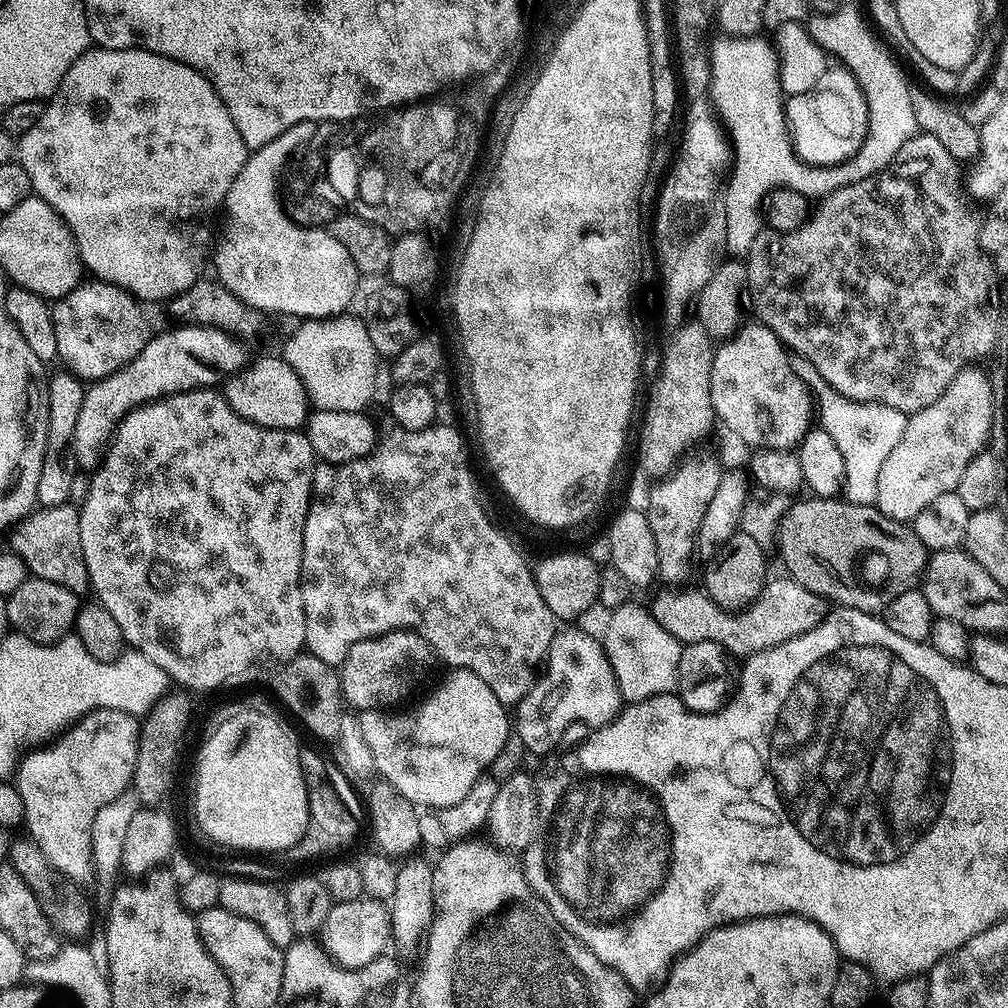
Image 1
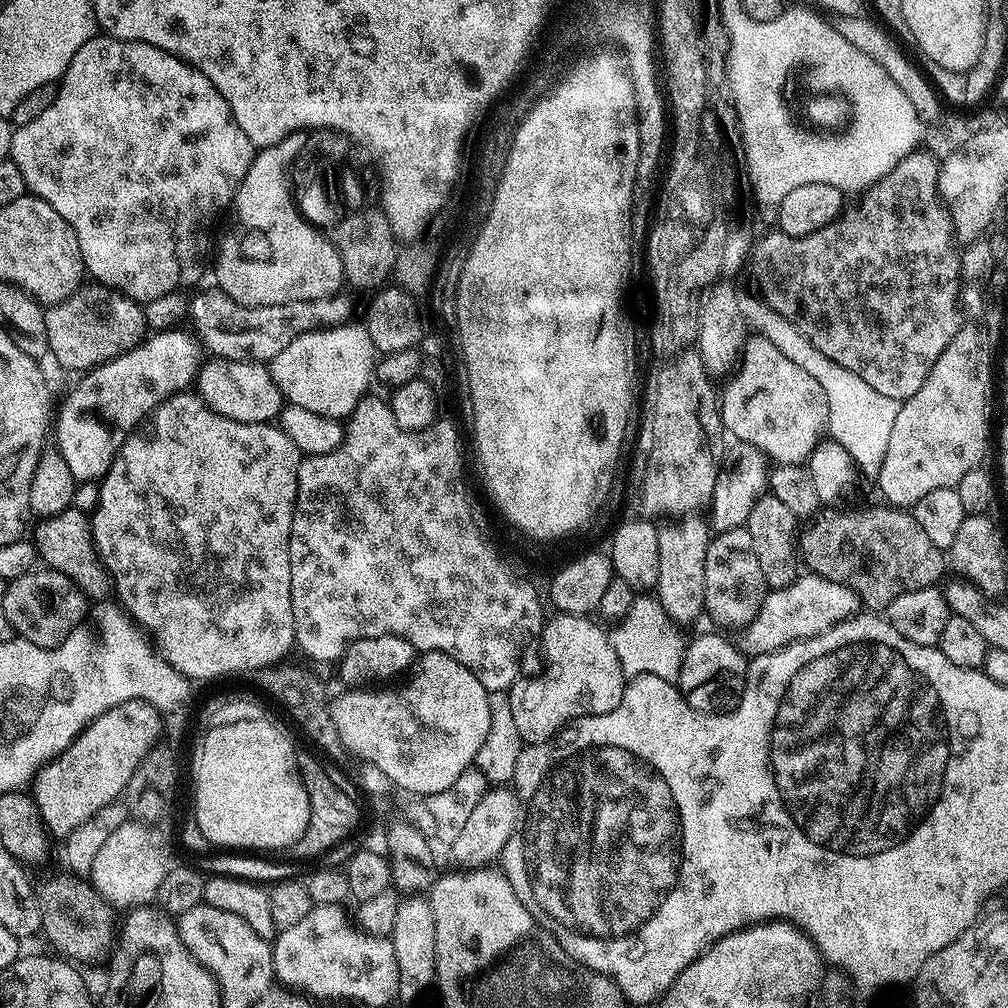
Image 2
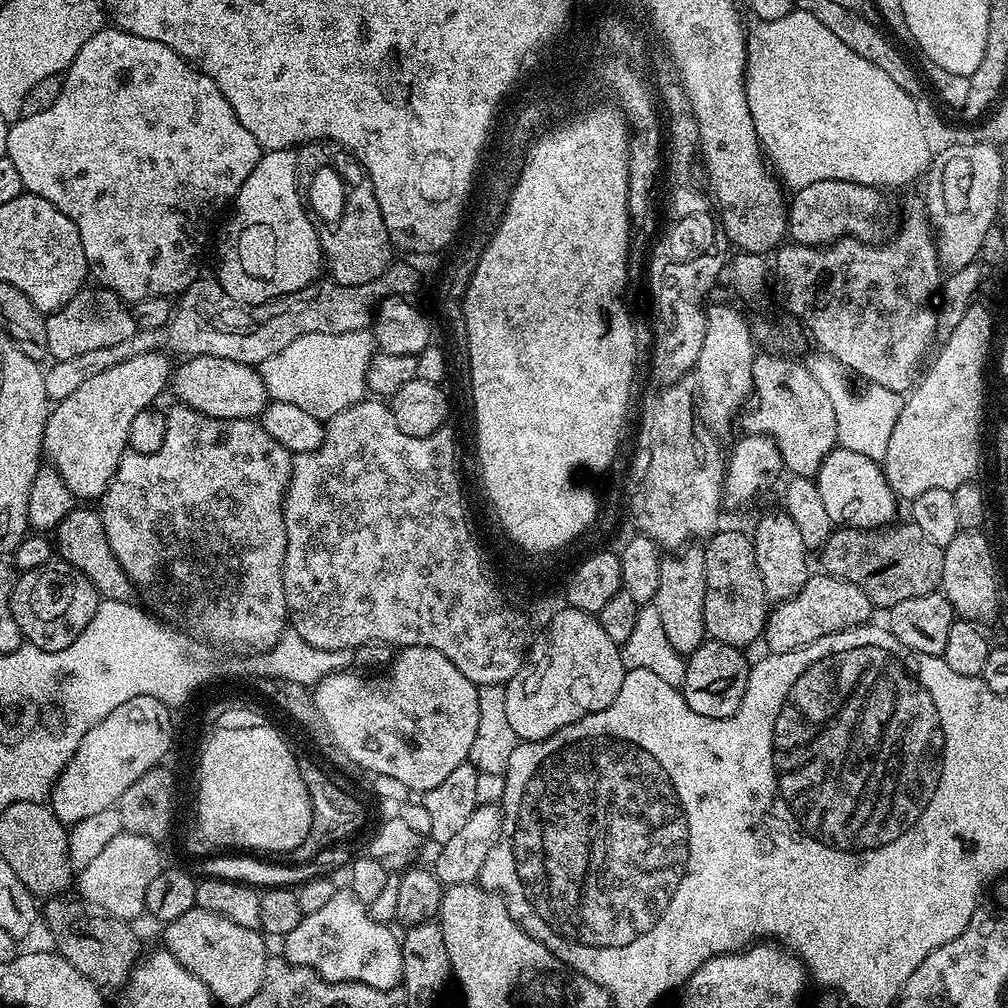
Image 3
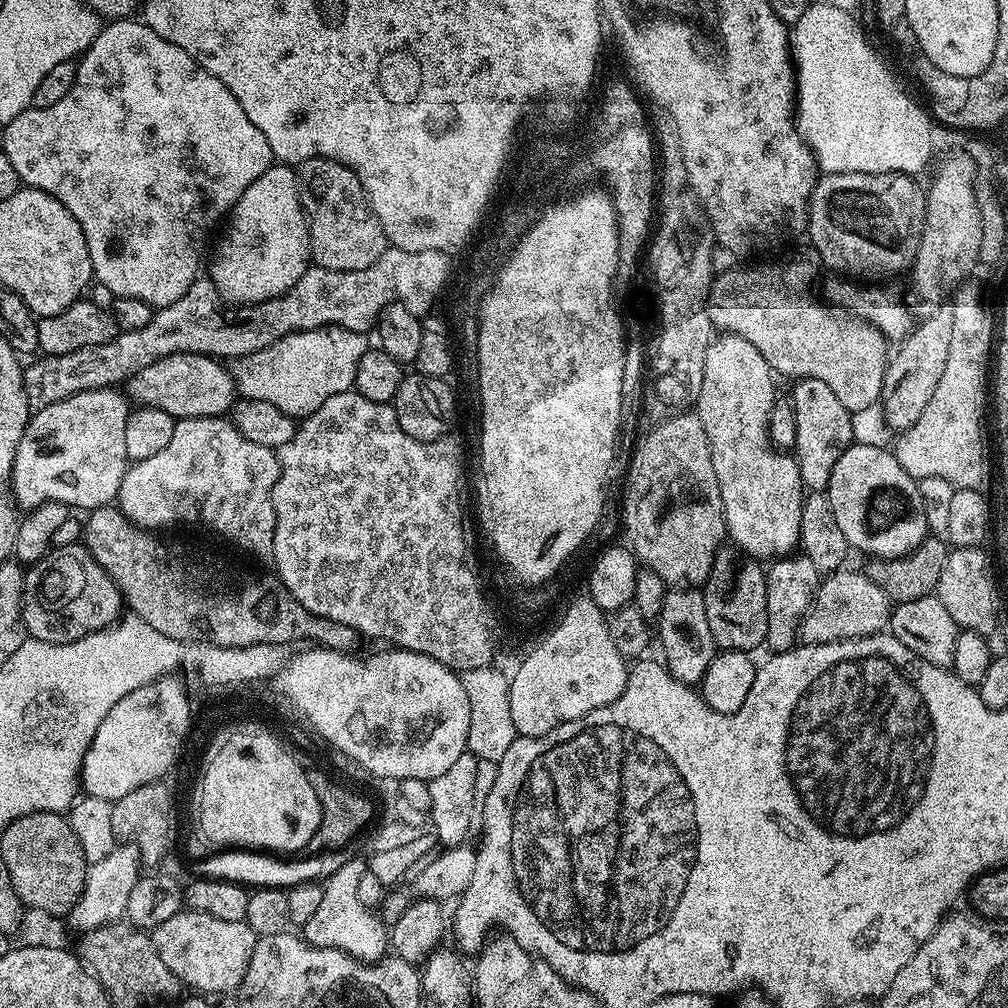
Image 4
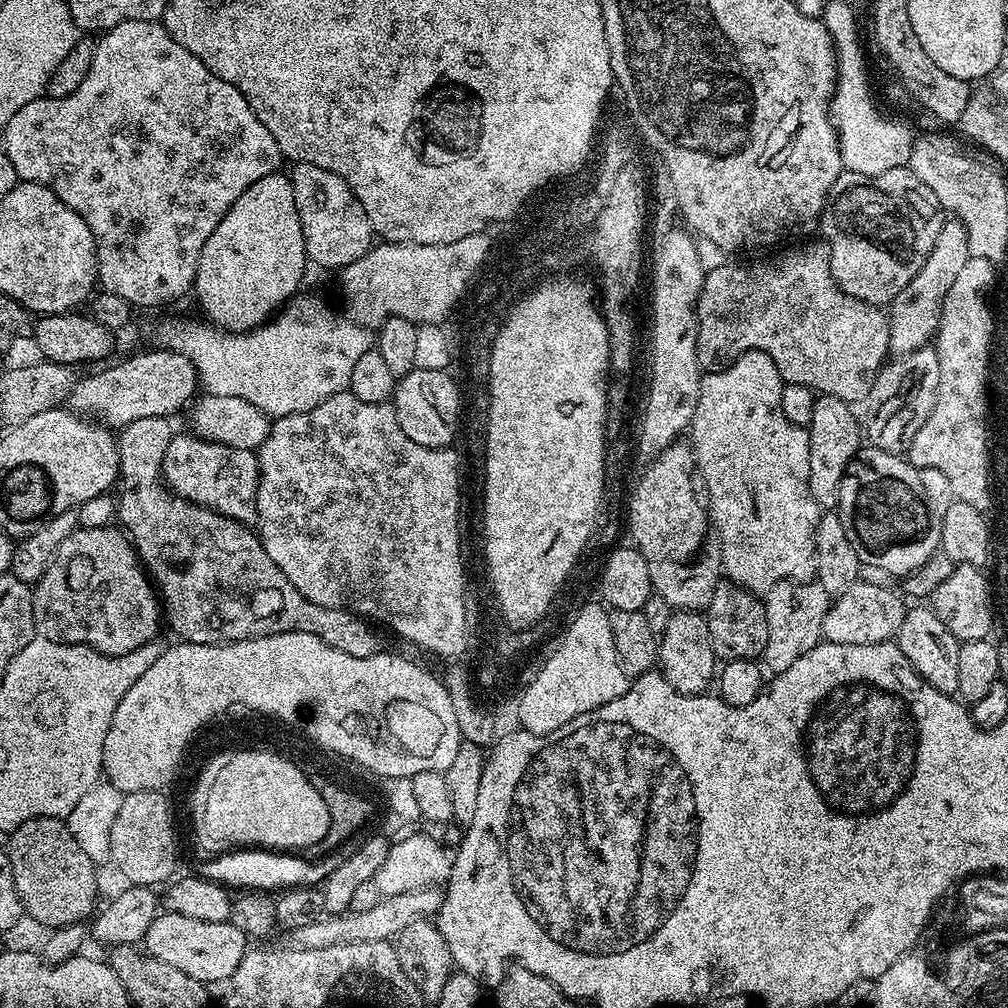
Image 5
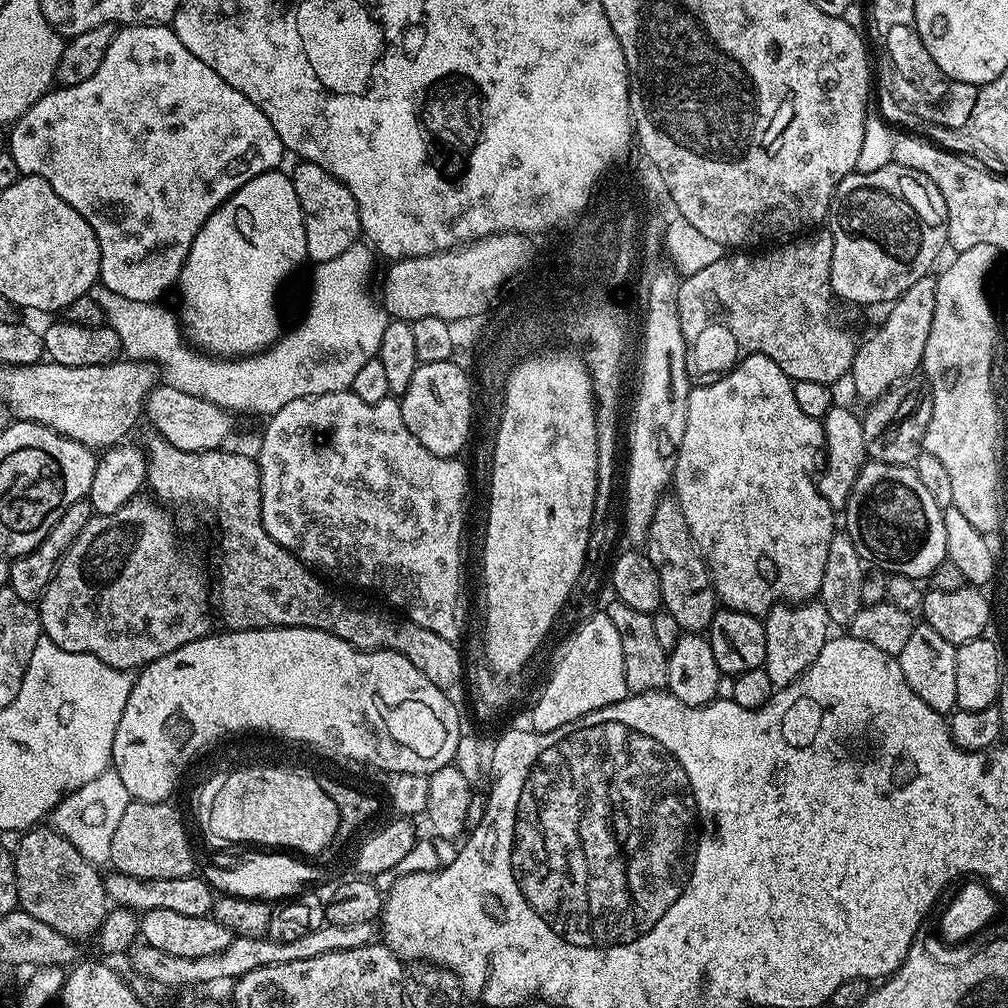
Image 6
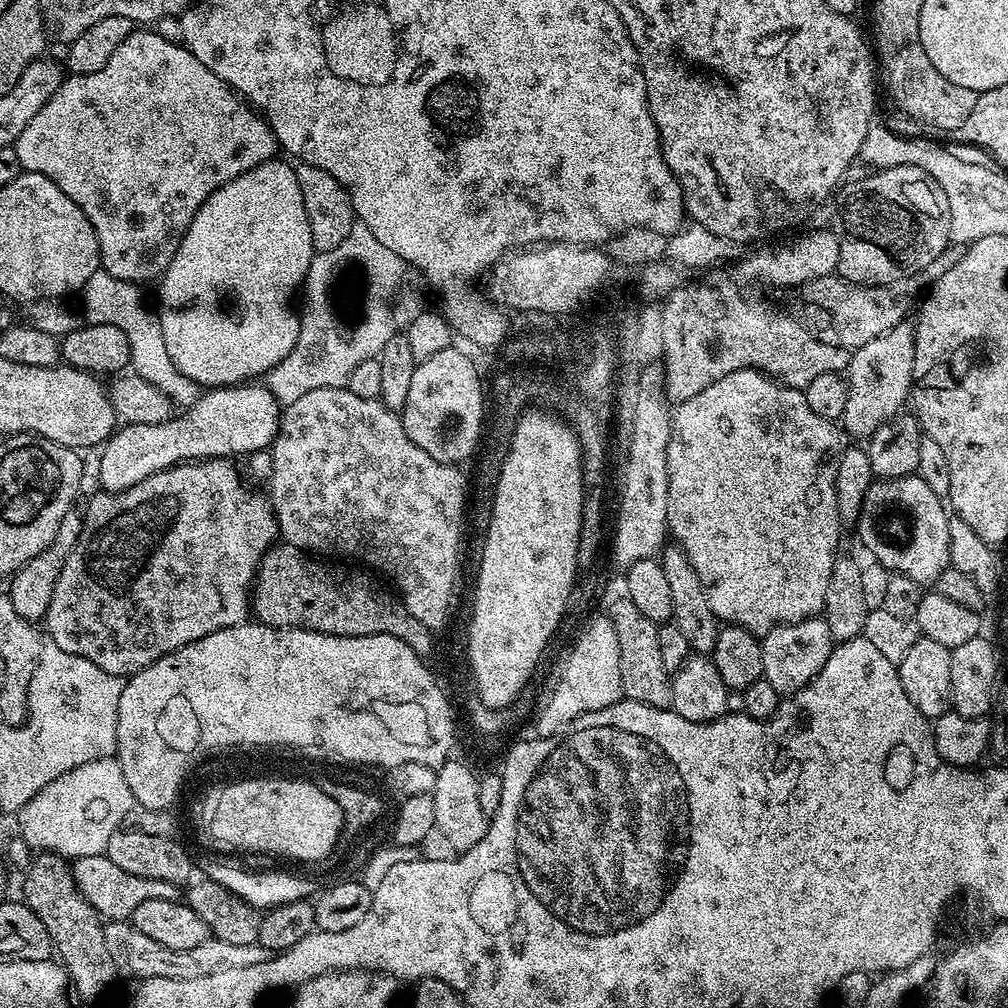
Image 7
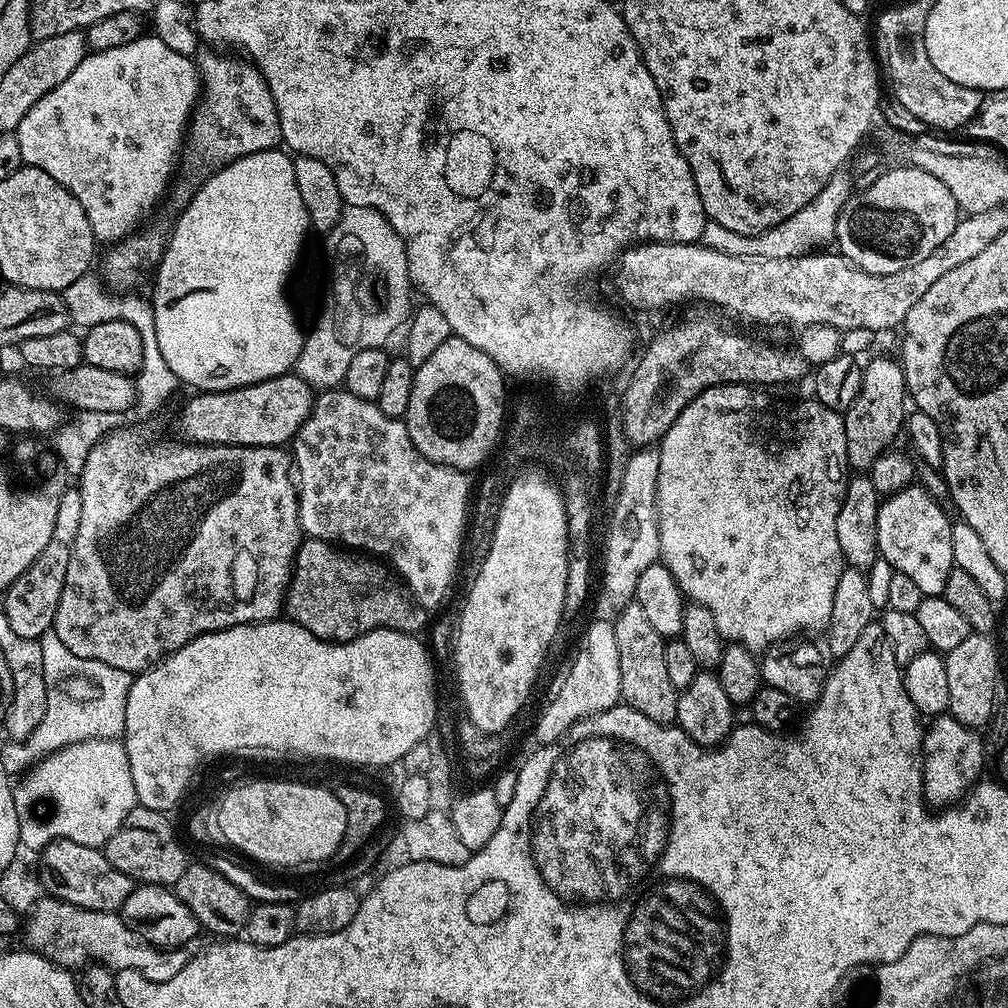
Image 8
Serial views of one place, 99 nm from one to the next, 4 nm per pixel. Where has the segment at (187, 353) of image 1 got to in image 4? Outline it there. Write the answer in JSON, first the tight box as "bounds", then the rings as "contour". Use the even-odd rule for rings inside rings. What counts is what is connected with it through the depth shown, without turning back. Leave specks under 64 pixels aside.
{"bounds":[12,387,130,510],"contour":[[[115,387],[86,390],[54,406],[35,409],[12,463],[16,507],[31,510],[46,502],[62,502],[72,510],[91,510],[111,505],[130,467],[126,454],[129,411],[129,397]]]}

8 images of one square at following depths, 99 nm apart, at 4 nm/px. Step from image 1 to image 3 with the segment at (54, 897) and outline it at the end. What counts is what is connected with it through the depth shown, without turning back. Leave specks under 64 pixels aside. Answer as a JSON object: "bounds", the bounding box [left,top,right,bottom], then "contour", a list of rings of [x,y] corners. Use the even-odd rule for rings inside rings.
{"bounds":[42,898,141,989],"contour":[[[52,898],[43,905],[42,920],[48,923],[48,932],[52,935],[55,951],[74,966],[86,978],[90,978],[101,989],[119,989],[127,984],[128,975],[141,959],[140,940],[136,937],[133,925],[127,920],[107,914],[92,917],[89,905],[79,899]]]}

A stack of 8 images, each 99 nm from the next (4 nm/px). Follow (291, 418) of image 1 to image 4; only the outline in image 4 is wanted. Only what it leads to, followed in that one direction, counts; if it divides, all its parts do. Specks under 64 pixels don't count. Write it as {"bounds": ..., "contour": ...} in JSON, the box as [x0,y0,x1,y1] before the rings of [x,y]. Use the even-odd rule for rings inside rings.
{"bounds":[126,352,238,418],"contour":[[[197,352],[170,354],[166,358],[158,358],[158,362],[150,362],[146,370],[138,370],[138,374],[126,381],[126,392],[137,405],[154,406],[177,418],[224,416],[233,411],[238,393],[231,371],[220,364],[223,363],[217,357]]]}

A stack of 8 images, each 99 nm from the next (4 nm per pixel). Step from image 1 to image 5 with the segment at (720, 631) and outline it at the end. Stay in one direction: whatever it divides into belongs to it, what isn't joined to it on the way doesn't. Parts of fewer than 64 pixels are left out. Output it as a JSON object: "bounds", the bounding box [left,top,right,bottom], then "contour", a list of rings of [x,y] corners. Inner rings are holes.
{"bounds":[824,583,908,646],"contour":[[[864,583],[850,585],[829,603],[824,619],[824,640],[827,643],[846,646],[886,644],[895,641],[900,633],[900,627],[908,613],[905,597],[899,591],[891,592],[880,584]]]}

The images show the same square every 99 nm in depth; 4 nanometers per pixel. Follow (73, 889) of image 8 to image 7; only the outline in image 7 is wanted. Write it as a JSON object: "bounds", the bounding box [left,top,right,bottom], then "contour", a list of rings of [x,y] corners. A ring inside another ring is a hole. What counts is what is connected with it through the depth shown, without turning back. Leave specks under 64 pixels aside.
{"bounds":[70,854,181,921],"contour":[[[106,854],[98,856],[77,856],[70,864],[72,876],[81,894],[86,898],[94,910],[105,921],[127,921],[142,906],[142,902],[150,902],[150,898],[163,900],[180,900],[181,889],[175,884],[154,878],[142,878],[138,874],[126,874],[122,866],[114,866]]]}

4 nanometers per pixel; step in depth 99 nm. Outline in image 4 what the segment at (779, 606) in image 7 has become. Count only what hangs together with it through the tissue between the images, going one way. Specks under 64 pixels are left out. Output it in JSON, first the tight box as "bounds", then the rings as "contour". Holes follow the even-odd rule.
{"bounds":[694,334,806,562],"contour":[[[720,334],[706,350],[706,362],[702,370],[702,394],[694,405],[694,411],[702,422],[702,430],[706,430],[706,438],[710,442],[714,474],[718,474],[724,517],[728,527],[727,539],[745,557],[761,562],[771,562],[797,551],[806,495],[795,455],[777,450],[768,439],[770,414],[778,399],[776,383],[777,377],[766,358],[758,354],[758,346],[746,342],[746,338],[741,336]]]}

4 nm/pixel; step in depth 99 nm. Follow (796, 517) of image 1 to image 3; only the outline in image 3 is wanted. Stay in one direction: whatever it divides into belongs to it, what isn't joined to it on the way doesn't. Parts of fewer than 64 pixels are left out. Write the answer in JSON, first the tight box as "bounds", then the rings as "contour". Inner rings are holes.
{"bounds":[819,522,943,610],"contour":[[[911,522],[893,523],[886,528],[837,527],[823,548],[819,549],[820,564],[829,576],[854,582],[881,610],[893,608],[906,598],[918,598],[940,588],[943,547],[935,544]]]}

